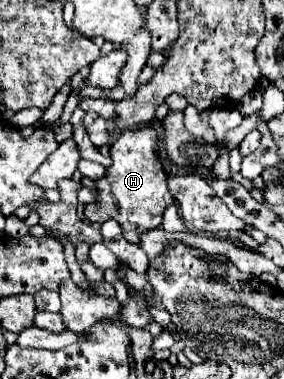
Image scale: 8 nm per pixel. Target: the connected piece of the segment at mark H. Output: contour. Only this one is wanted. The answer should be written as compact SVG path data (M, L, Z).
M149 125L137 131L125 131L111 143L113 165L107 169L105 177L95 181L99 197L97 207L87 207L85 215L89 221L105 221L109 217L117 219L123 227L123 235L131 243L139 243L139 235L161 225L163 211L173 203L173 195L167 187L167 173L159 159L161 137Z

